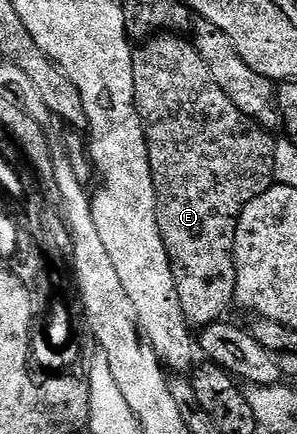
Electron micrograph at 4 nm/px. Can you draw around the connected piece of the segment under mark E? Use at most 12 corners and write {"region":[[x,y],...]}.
{"region":[[189,40],[133,50],[134,105],[191,326],[234,301],[272,137]]}

